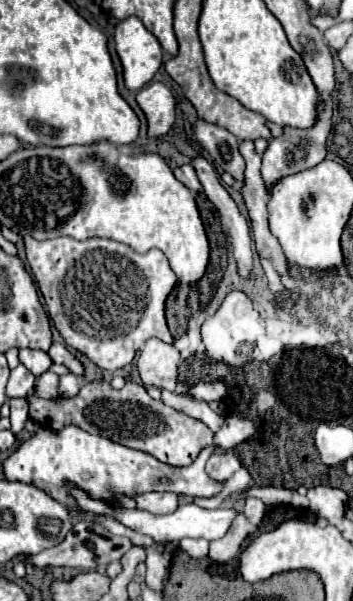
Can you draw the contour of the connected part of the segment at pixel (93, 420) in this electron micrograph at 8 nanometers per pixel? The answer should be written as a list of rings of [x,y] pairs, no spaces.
[[[91,381],[81,387],[77,397],[57,397],[57,399],[41,399],[35,393],[27,395],[29,403],[29,417],[39,423],[41,427],[59,431],[65,423],[77,423],[81,429],[113,439],[131,449],[145,451],[157,457],[163,463],[185,467],[193,463],[203,447],[213,441],[213,431],[203,423],[197,421],[163,401],[155,401],[149,397],[143,385],[125,383],[123,389],[113,389],[107,381]]]

